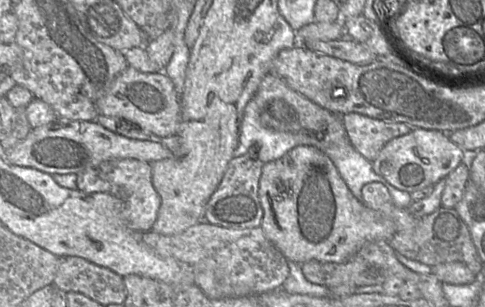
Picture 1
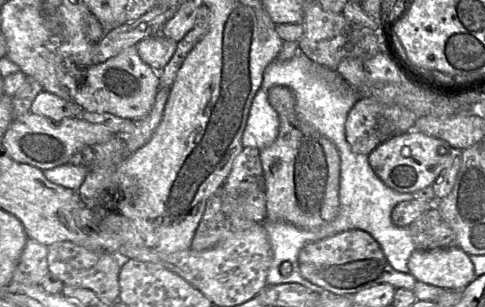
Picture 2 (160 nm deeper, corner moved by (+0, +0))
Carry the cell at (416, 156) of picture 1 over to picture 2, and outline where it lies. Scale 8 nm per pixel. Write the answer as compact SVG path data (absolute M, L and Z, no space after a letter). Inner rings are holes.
M412 129L379 144L368 155L368 162L386 186L396 192L412 193L432 185L451 166L455 151L446 141Z

